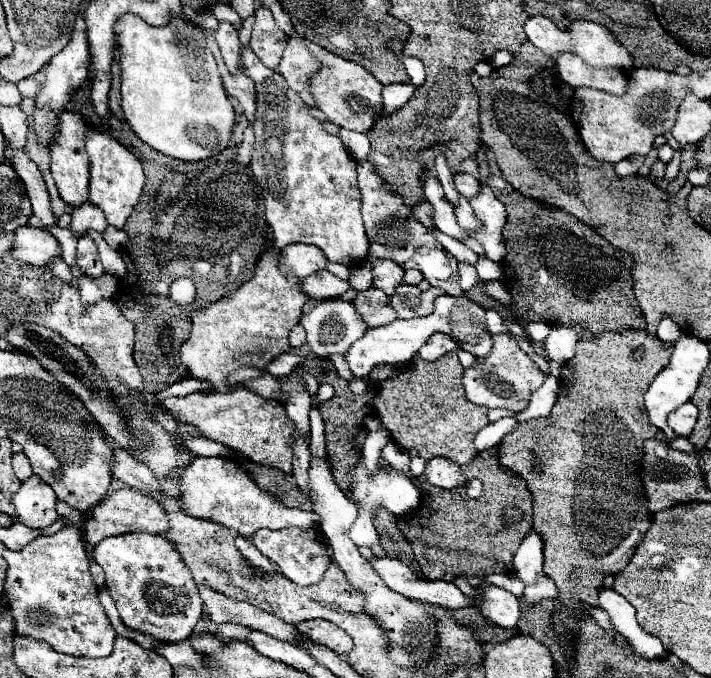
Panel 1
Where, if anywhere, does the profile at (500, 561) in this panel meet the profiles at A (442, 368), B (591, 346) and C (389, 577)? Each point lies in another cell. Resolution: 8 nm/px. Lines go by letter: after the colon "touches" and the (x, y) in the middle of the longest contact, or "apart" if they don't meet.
A: touches (471, 460)
B: touches (525, 483)
C: touches (434, 579)

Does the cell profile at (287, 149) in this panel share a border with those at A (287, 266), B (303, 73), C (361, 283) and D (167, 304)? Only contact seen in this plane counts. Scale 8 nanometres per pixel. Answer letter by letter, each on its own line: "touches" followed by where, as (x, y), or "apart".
A: touches (310, 244)
B: touches (291, 88)
C: touches (360, 262)
D: touches (261, 194)

